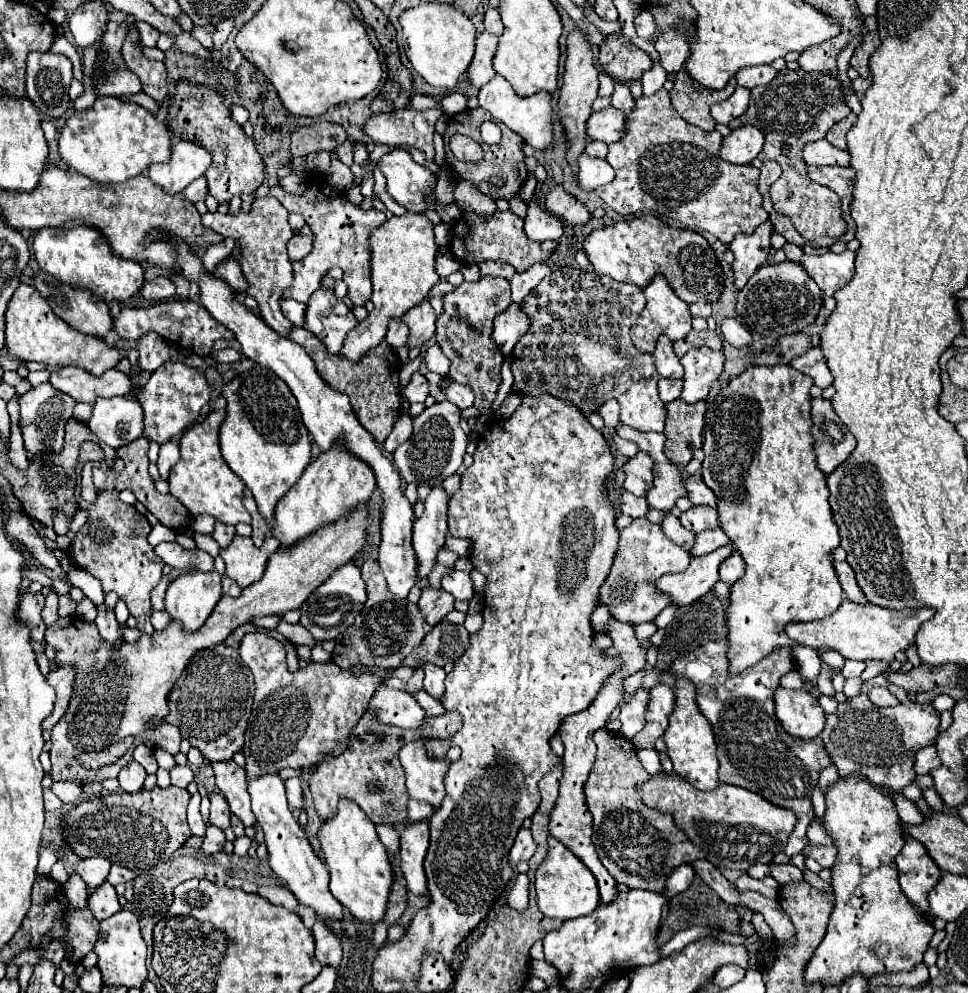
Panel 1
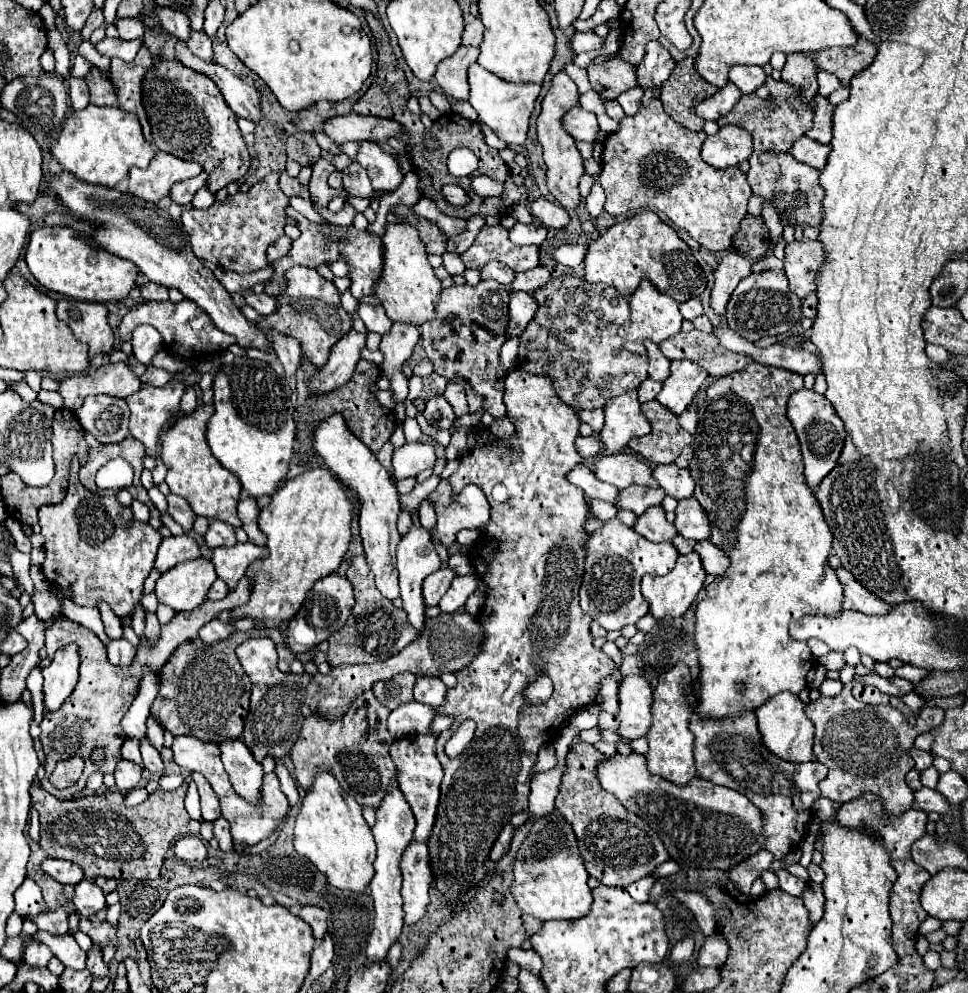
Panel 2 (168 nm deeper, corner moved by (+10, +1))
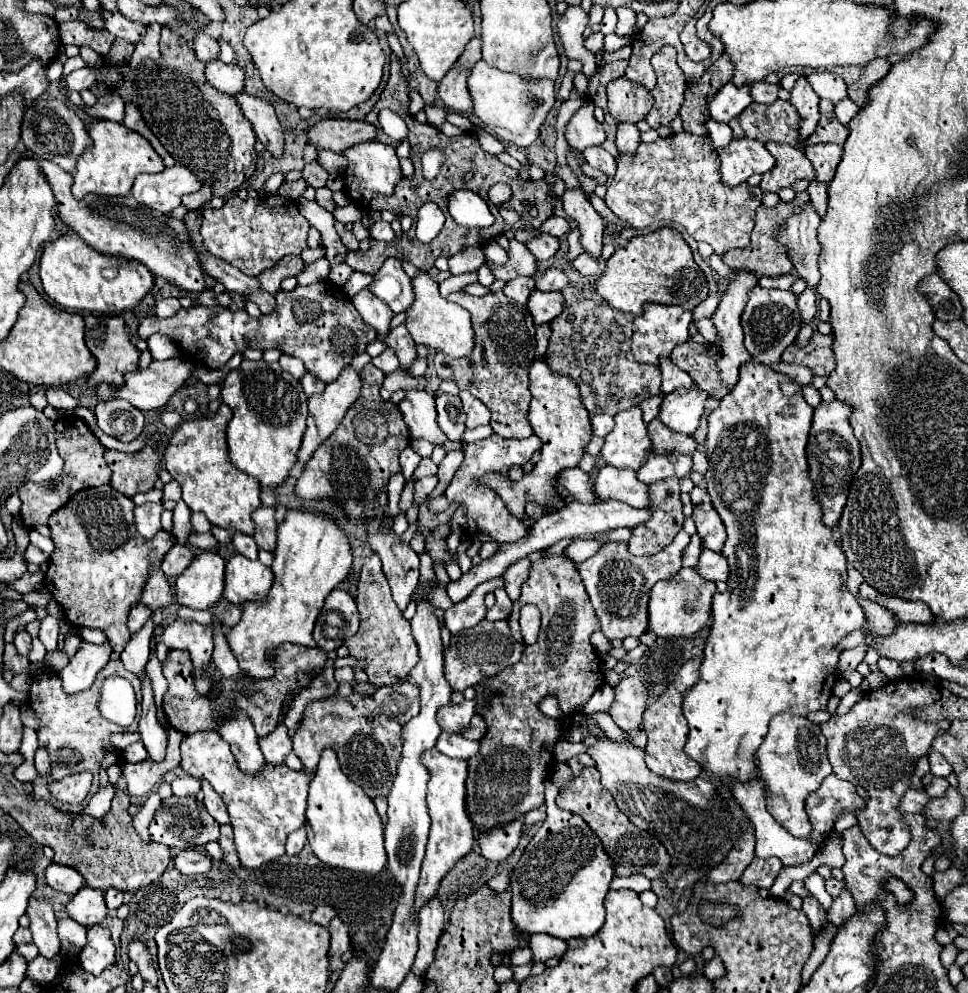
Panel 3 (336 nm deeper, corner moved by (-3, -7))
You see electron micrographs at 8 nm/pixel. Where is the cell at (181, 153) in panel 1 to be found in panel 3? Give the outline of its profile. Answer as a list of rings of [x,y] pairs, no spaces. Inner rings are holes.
[[[171,166],[157,174],[141,174],[135,178],[131,194],[147,208],[169,214],[181,204],[181,196],[197,192],[201,182],[185,166]]]

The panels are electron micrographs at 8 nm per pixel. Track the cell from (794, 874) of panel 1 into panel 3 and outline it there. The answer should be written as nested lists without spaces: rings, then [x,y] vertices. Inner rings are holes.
[[[809,896],[809,898],[803,900],[803,912],[805,912],[807,918],[809,918],[809,924],[811,924],[811,928],[813,928],[813,934],[819,934],[819,932],[825,928],[825,924],[827,924],[825,910],[821,908],[821,904],[819,904],[813,896]]]

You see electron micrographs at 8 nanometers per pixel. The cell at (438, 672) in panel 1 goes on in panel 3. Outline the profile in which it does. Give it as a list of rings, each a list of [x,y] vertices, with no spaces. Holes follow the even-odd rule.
[[[463,700],[459,706],[443,706],[437,714],[441,730],[451,734],[463,734],[463,730],[469,728],[471,716],[475,714],[475,704],[475,700]]]

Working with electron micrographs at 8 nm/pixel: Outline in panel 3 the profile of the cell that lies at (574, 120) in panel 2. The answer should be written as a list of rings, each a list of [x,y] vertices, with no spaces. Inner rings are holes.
[[[585,102],[565,126],[565,140],[571,150],[583,152],[589,146],[599,146],[605,140],[603,126],[593,116],[593,102]]]

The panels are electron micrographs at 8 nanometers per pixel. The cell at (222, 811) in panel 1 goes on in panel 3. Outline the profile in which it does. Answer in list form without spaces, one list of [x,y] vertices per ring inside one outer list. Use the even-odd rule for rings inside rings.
[[[201,780],[201,790],[203,790],[203,804],[207,808],[207,812],[219,822],[219,824],[227,824],[229,822],[229,814],[225,810],[223,800],[219,798],[219,794],[211,788],[211,784],[207,780]]]

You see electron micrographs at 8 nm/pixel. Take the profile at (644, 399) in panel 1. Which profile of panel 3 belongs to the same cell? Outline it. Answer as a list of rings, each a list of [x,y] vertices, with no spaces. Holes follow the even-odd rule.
[[[633,406],[615,416],[615,428],[605,436],[601,458],[605,464],[615,468],[639,470],[639,466],[645,462],[649,446],[651,440],[641,418],[641,410],[639,406]]]

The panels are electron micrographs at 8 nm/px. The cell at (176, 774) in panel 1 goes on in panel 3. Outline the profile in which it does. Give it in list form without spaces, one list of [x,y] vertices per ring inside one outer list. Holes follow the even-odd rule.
[[[145,676],[141,684],[143,684],[143,712],[139,720],[141,742],[149,752],[149,758],[161,762],[165,758],[165,748],[167,748],[167,730],[155,718],[155,702],[153,702],[153,690],[149,678]]]

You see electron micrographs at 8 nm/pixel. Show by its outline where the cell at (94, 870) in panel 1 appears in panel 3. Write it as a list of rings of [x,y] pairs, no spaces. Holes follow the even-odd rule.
[[[51,862],[49,868],[45,870],[45,878],[47,878],[47,884],[53,890],[69,894],[69,896],[77,894],[79,888],[85,886],[85,880],[81,878],[81,874],[75,868],[61,866],[61,864],[55,864],[55,862]]]

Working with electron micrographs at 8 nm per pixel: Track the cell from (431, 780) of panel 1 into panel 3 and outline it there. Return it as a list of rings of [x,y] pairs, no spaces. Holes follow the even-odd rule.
[[[433,748],[427,754],[423,754],[423,764],[427,766],[427,770],[431,774],[429,788],[427,788],[427,808],[429,808],[429,816],[431,816],[431,832],[429,832],[429,842],[427,842],[427,854],[425,854],[425,860],[421,866],[419,886],[415,892],[415,922],[419,922],[417,914],[419,914],[421,906],[425,906],[437,894],[439,880],[475,844],[471,818],[467,818],[467,810],[465,810],[467,762],[449,758],[449,756],[441,754],[437,748]]]

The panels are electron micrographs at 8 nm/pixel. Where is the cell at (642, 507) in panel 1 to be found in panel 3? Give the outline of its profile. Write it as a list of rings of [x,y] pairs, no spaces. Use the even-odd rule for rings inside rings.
[[[567,468],[567,470],[559,472],[557,484],[561,484],[579,502],[597,502],[591,478],[581,468]]]

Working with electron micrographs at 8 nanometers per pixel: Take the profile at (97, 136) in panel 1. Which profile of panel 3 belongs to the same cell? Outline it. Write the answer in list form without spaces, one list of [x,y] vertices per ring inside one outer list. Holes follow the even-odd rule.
[[[93,120],[89,134],[93,138],[93,148],[83,152],[77,158],[77,172],[75,172],[75,184],[73,184],[73,196],[77,200],[83,200],[87,194],[99,194],[99,196],[127,196],[133,180],[139,174],[155,174],[161,172],[163,160],[153,150],[153,146],[133,130],[127,130],[123,124],[111,122],[111,120]]]

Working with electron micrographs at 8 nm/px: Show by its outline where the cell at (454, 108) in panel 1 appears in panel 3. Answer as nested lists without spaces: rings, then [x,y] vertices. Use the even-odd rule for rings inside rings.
[[[425,106],[425,114],[427,114],[427,122],[431,124],[431,126],[435,126],[435,128],[441,128],[441,124],[445,122],[445,114],[447,114],[447,110],[445,108],[441,108],[441,106]]]

